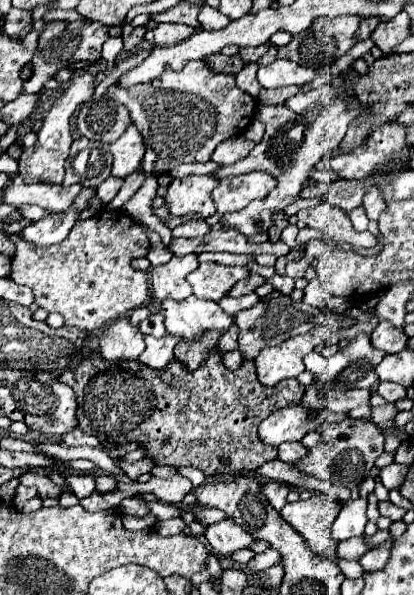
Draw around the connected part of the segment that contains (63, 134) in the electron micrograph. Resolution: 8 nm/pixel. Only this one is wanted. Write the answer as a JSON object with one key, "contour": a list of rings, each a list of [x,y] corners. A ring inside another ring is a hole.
{"contour":[[[83,73],[83,75],[75,75],[71,81],[71,87],[55,101],[55,105],[51,107],[51,111],[47,113],[47,117],[43,119],[43,127],[37,133],[37,145],[33,149],[25,149],[21,159],[19,159],[19,175],[23,177],[25,183],[55,183],[61,185],[63,183],[63,161],[69,155],[69,147],[71,147],[71,129],[69,129],[69,121],[71,115],[75,113],[75,109],[89,101],[93,95],[93,77],[91,73]]]}

